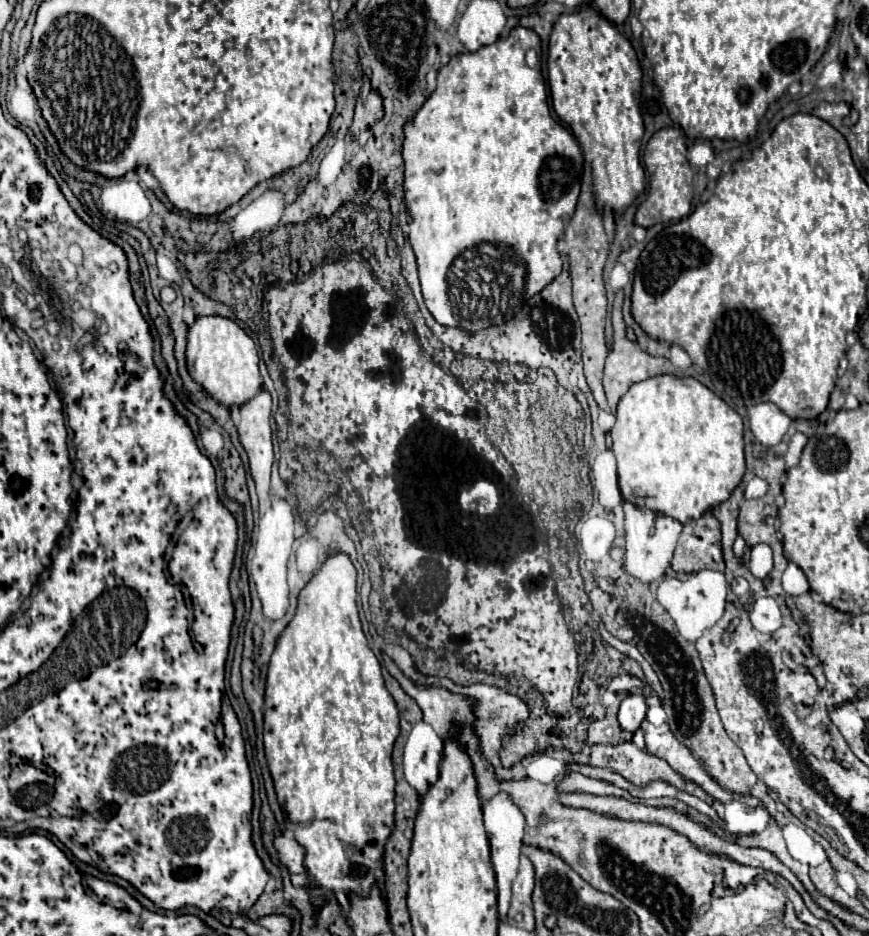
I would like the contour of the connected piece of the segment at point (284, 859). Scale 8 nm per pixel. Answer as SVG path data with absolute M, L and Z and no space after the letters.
M280 835L276 837L274 841L274 849L276 849L276 855L278 855L278 861L286 865L286 869L290 873L306 873L306 869L302 869L302 847L294 841L292 835Z

